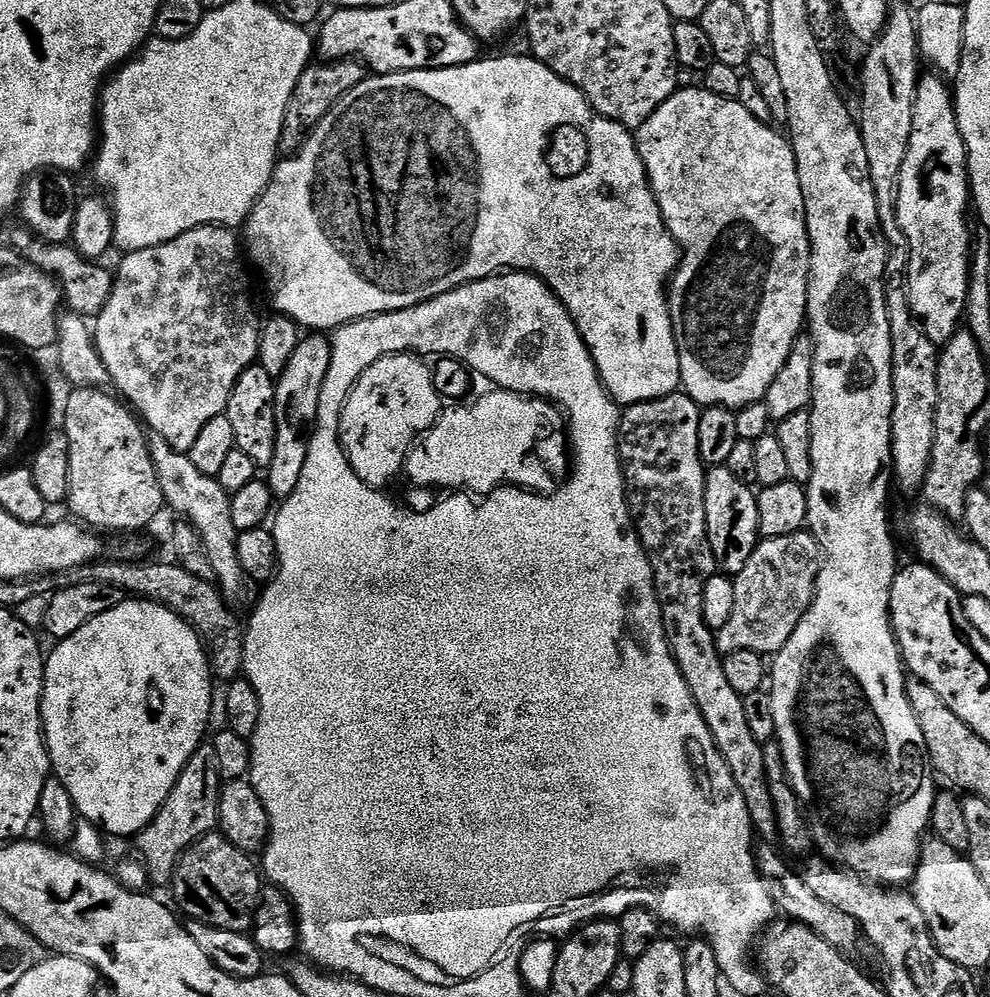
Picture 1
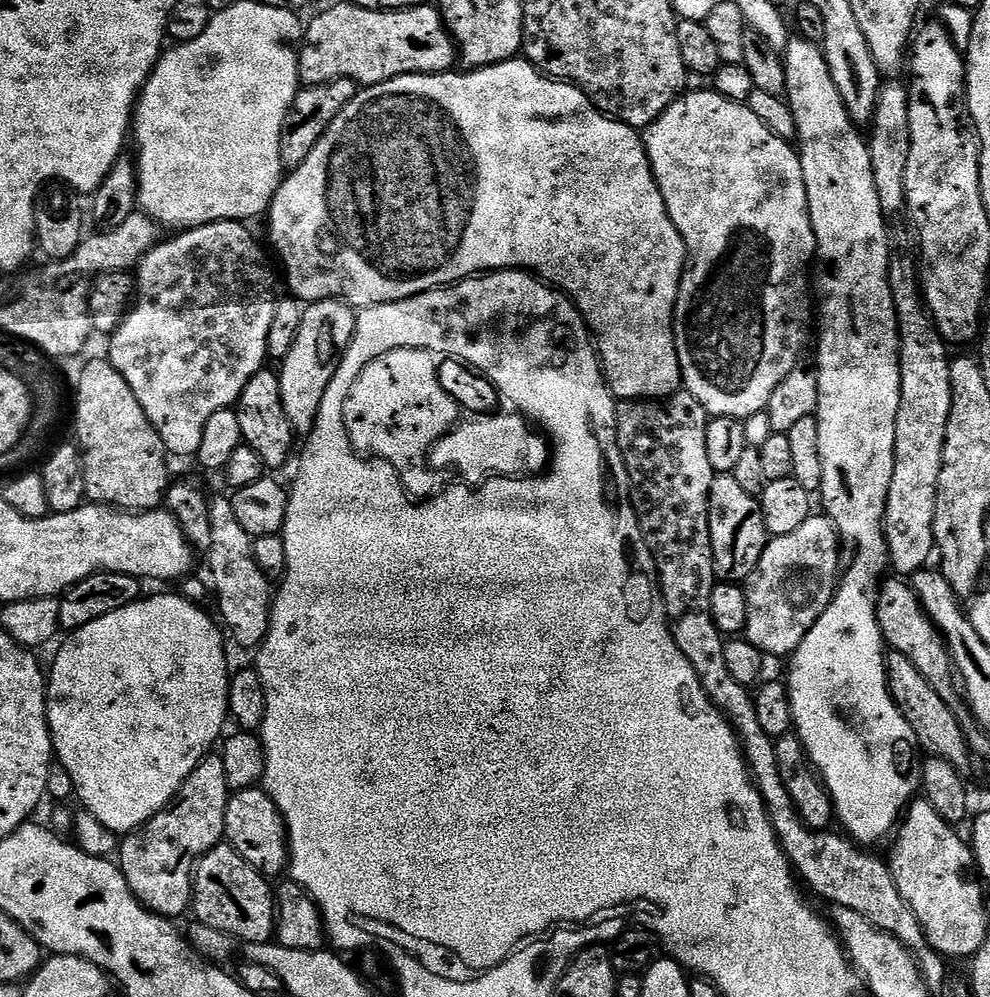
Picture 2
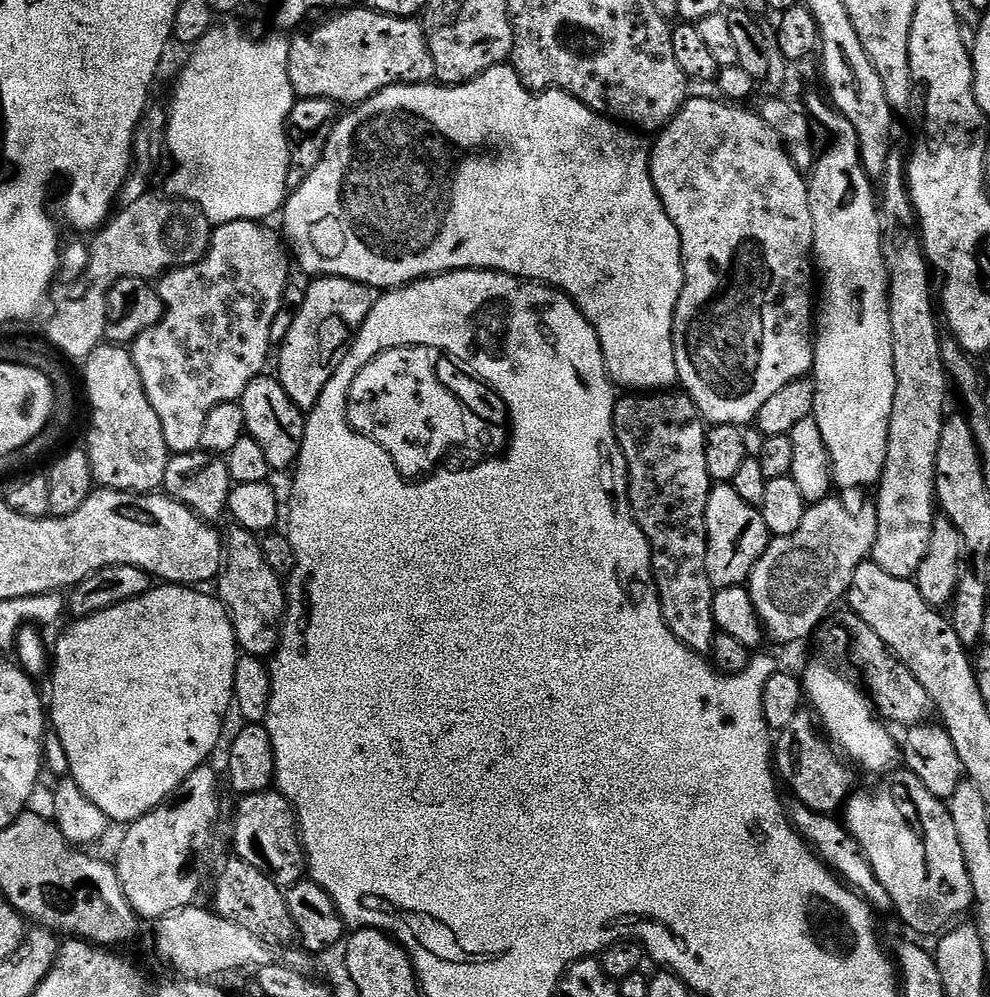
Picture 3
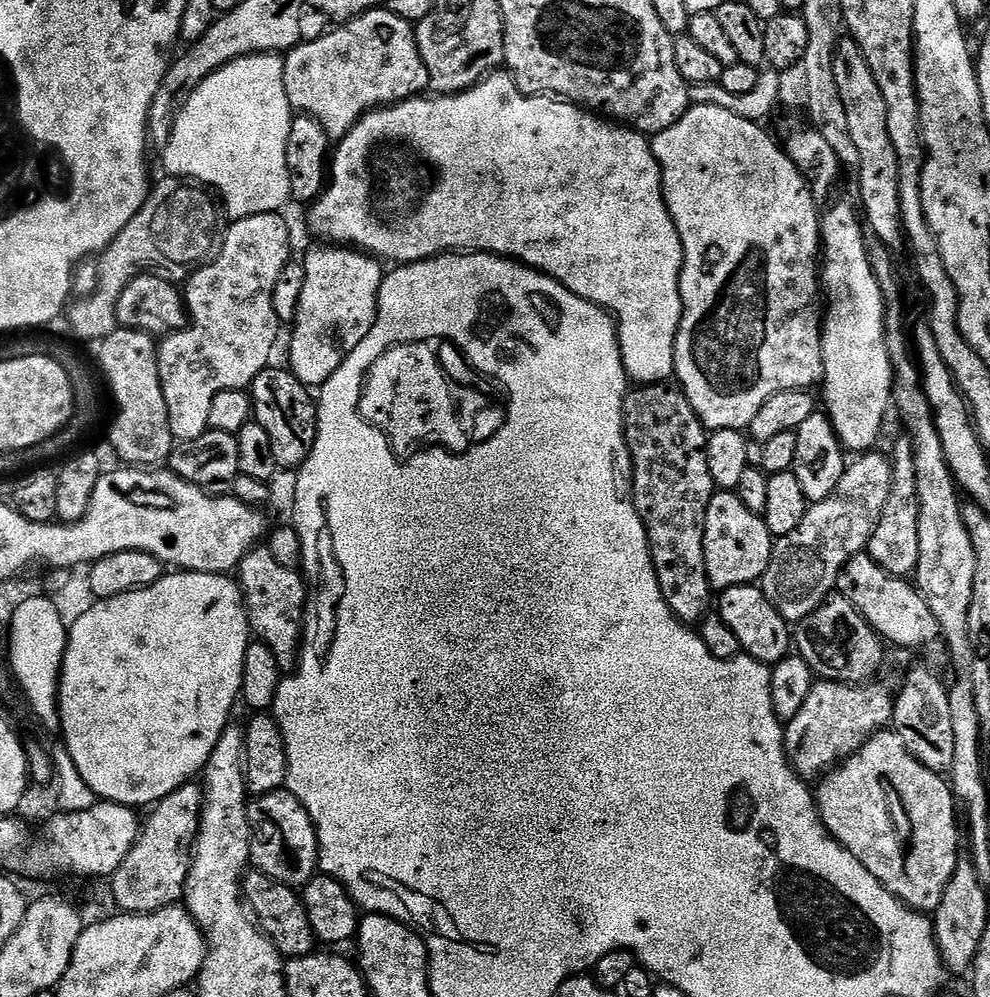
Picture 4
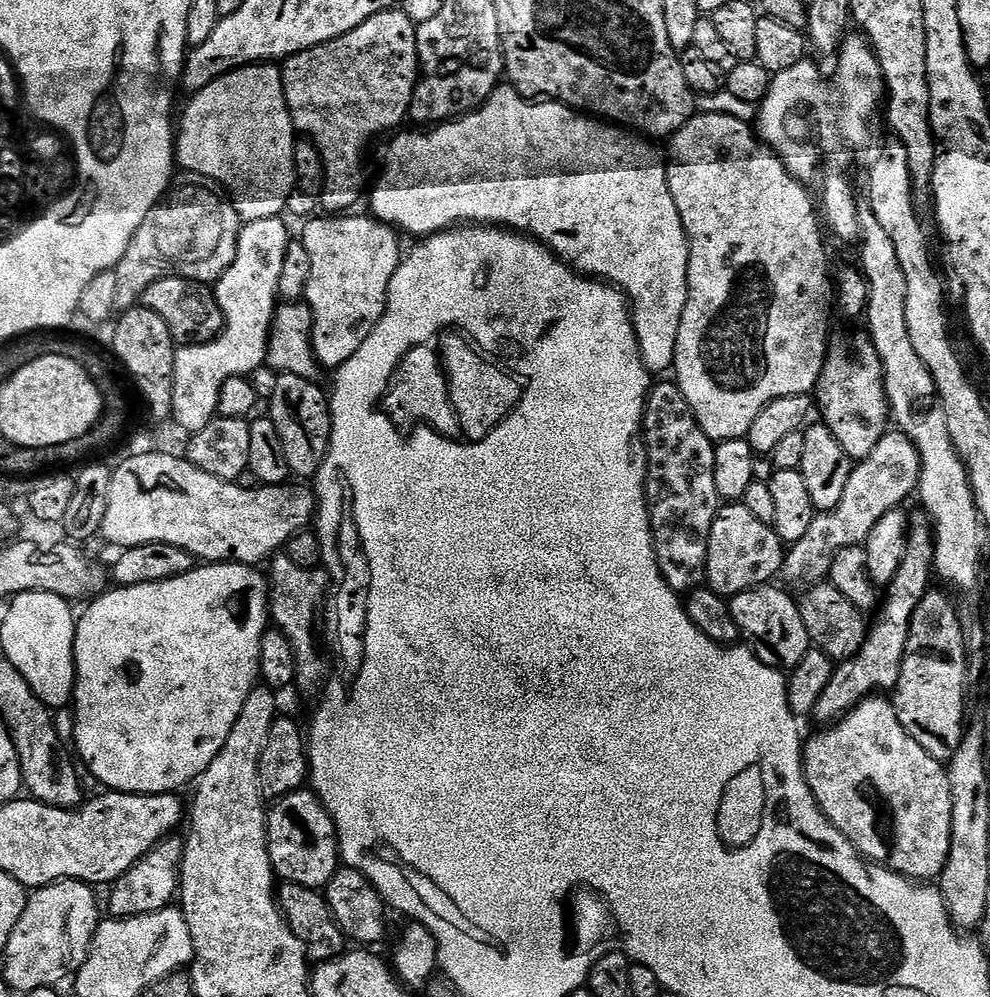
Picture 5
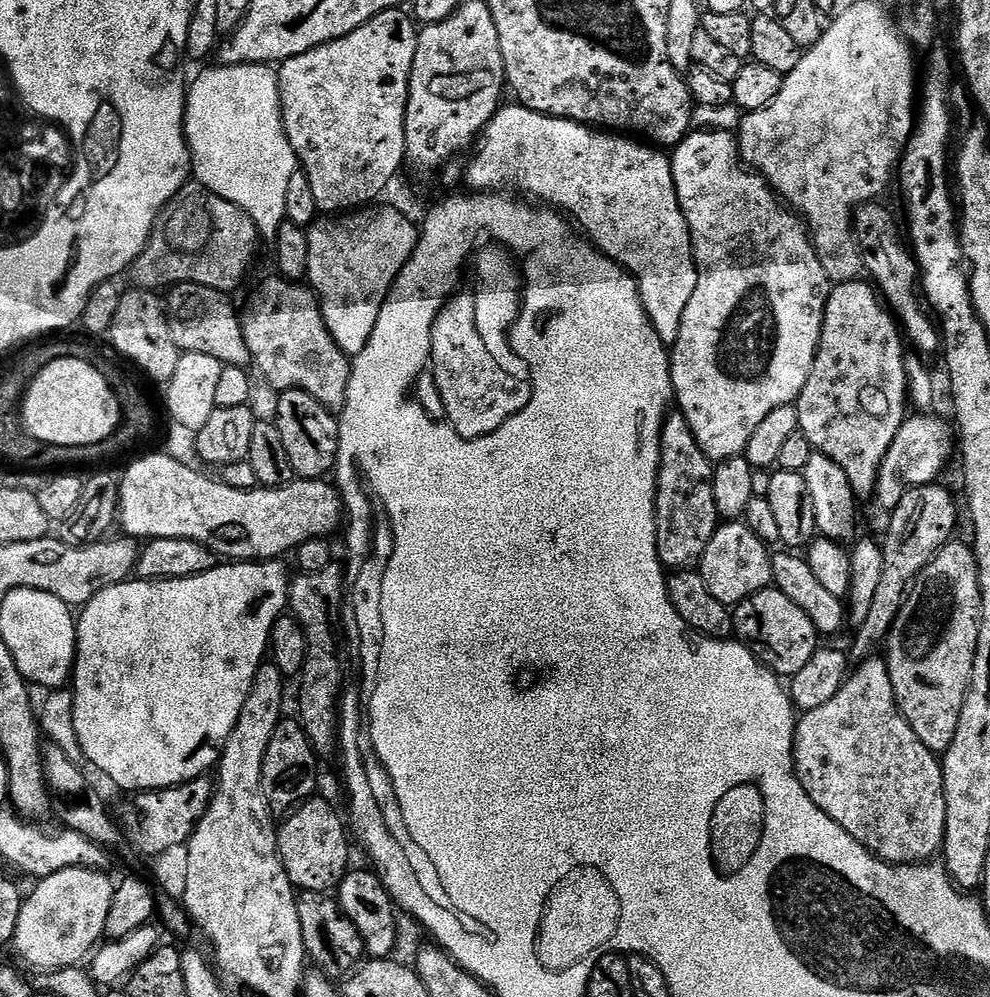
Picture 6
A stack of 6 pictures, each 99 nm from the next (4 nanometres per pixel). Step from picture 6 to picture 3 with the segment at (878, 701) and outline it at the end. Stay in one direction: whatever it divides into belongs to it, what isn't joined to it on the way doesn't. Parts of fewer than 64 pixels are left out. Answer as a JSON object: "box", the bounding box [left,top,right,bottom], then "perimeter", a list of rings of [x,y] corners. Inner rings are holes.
{"box":[842,770,973,936],"perimeter":[[[901,770],[896,776],[896,788],[884,784],[873,792],[860,792],[849,796],[842,809],[842,823],[866,854],[878,882],[886,886],[894,912],[908,928],[920,936],[943,933],[961,919],[964,911],[973,907],[972,883],[962,858],[962,842],[958,842],[958,830],[954,830],[954,818],[950,818],[948,805],[930,792],[913,772]]]}

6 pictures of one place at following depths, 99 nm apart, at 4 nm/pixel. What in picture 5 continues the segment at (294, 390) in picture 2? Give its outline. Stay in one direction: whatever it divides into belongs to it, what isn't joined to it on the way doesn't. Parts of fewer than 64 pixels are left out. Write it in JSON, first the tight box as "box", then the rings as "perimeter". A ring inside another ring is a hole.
{"box":[302,214,402,370],"perimeter":[[[324,214],[309,219],[302,236],[310,254],[306,303],[312,309],[313,352],[324,370],[341,368],[370,338],[386,310],[390,278],[394,278],[402,259],[397,229],[368,214],[352,215],[356,214]]]}

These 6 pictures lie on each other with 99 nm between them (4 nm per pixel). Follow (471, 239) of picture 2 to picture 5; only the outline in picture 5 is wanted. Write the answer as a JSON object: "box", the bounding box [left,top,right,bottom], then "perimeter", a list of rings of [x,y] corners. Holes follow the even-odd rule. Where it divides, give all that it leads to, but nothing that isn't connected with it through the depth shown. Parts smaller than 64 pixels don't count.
{"box":[371,86,688,373],"perimeter":[[[511,86],[497,87],[496,91],[480,105],[479,108],[443,124],[429,127],[427,130],[400,130],[391,137],[392,141],[384,148],[384,161],[380,164],[380,177],[376,185],[371,185],[371,215],[390,228],[399,230],[405,237],[427,238],[436,232],[447,232],[457,226],[499,226],[505,230],[519,232],[533,240],[545,244],[551,252],[556,253],[569,268],[581,276],[595,278],[605,282],[611,281],[624,293],[632,314],[632,325],[636,327],[636,337],[640,343],[640,353],[644,356],[644,365],[649,373],[664,372],[676,363],[676,347],[678,346],[678,326],[682,322],[682,310],[686,310],[688,297],[688,235],[682,226],[682,218],[678,214],[678,206],[674,206],[674,198],[668,185],[668,165],[662,152],[655,148],[655,143],[633,134],[619,126],[609,126],[596,118],[589,118],[575,108],[555,102],[533,102],[518,95]]]}

